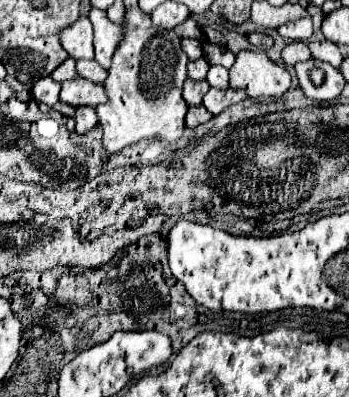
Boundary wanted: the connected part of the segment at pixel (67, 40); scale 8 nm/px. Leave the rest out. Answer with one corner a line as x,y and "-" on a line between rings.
79,16
71,26
61,32
61,46
71,58
93,58
93,26
87,16

